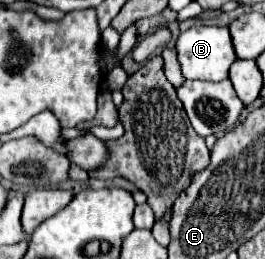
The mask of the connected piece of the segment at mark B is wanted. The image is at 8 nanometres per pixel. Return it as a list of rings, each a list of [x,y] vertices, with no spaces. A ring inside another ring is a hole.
[[[193,26],[185,30],[177,38],[177,54],[179,54],[183,76],[187,80],[209,80],[209,82],[227,80],[229,68],[237,60],[237,54],[233,52],[233,40],[229,36],[229,30],[221,26]]]

